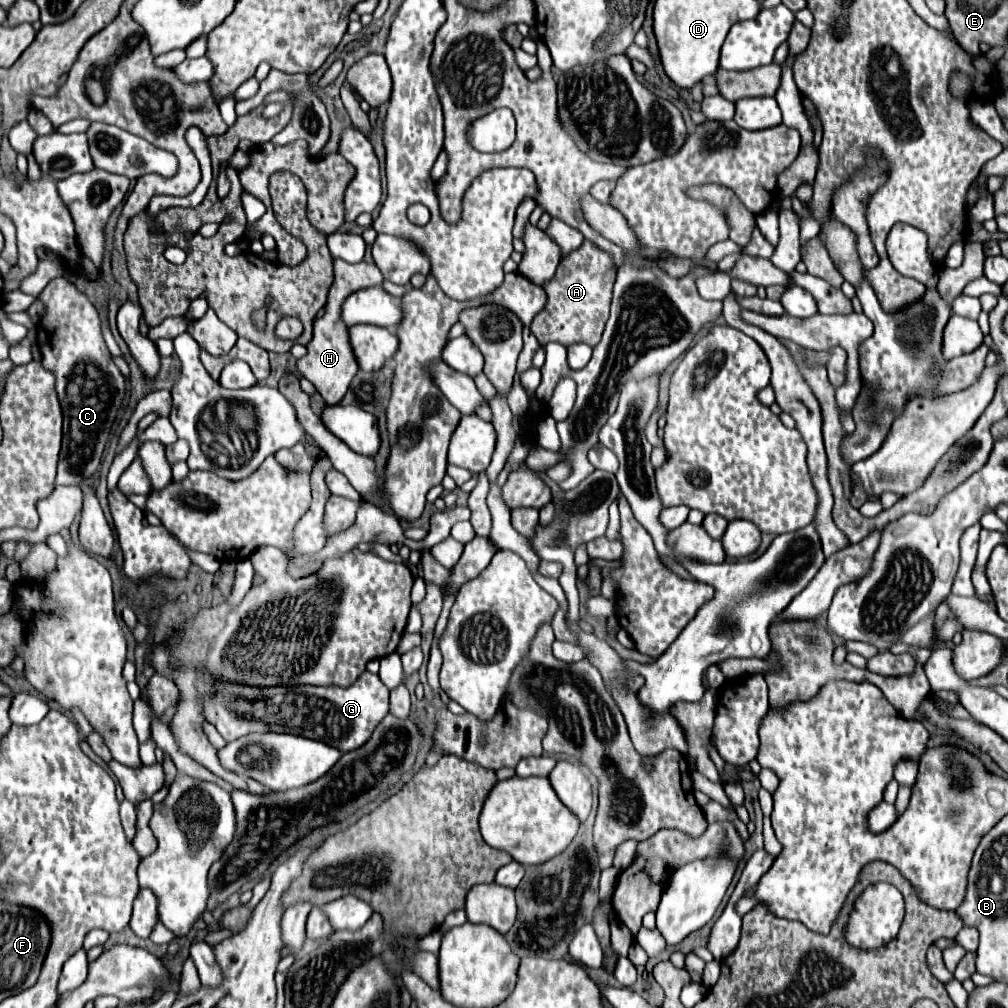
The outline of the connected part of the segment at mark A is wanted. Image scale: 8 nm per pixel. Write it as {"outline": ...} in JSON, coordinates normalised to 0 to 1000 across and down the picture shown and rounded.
{"outline":[[[578,238],[572,248],[564,250],[557,258],[551,274],[539,280],[539,288],[543,290],[543,302],[527,319],[527,329],[531,331],[535,341],[584,341],[586,345],[594,341],[600,319],[604,315],[610,274],[612,266],[608,254],[600,252],[596,246],[590,246],[586,238]]]}

